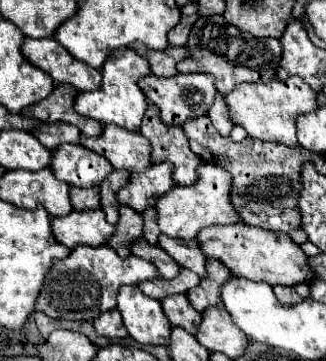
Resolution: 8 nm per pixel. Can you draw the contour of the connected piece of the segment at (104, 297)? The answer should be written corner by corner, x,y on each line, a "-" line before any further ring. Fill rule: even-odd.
107,245
75,247
67,259
57,261
47,273
37,299
37,311
43,311
53,319
93,321
95,315
117,307
117,293
123,285
139,285
141,281
151,281
155,277
159,277
155,265
135,255
121,259

